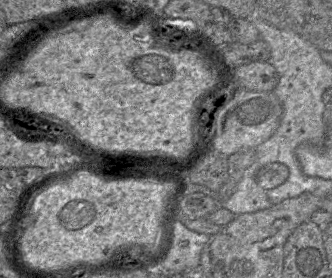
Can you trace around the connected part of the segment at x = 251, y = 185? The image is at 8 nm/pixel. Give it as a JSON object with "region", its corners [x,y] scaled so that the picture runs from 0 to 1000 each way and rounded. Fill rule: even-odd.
{"region":[[[762,583],[738,612],[702,698],[666,730],[666,745],[693,755],[708,777],[816,745],[822,734],[801,687],[771,655],[771,626],[789,597]]]}

